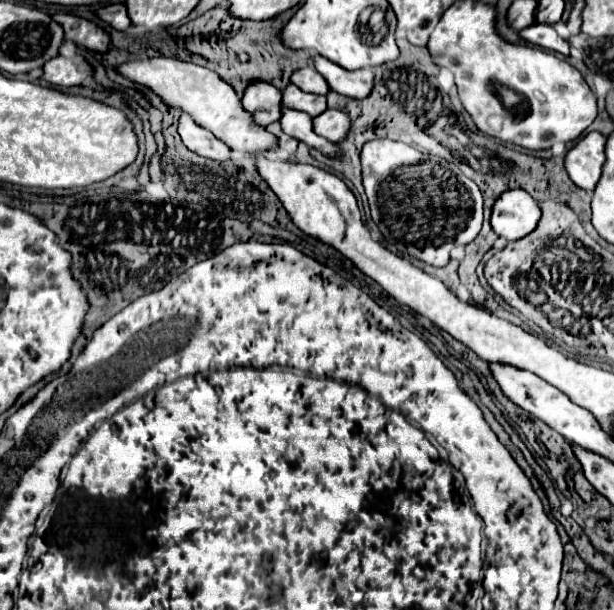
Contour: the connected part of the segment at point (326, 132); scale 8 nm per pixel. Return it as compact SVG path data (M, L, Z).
M327 109L325 113L321 113L321 117L313 119L313 131L319 137L325 137L325 139L337 143L337 141L341 141L341 139L347 137L349 117L343 111Z

